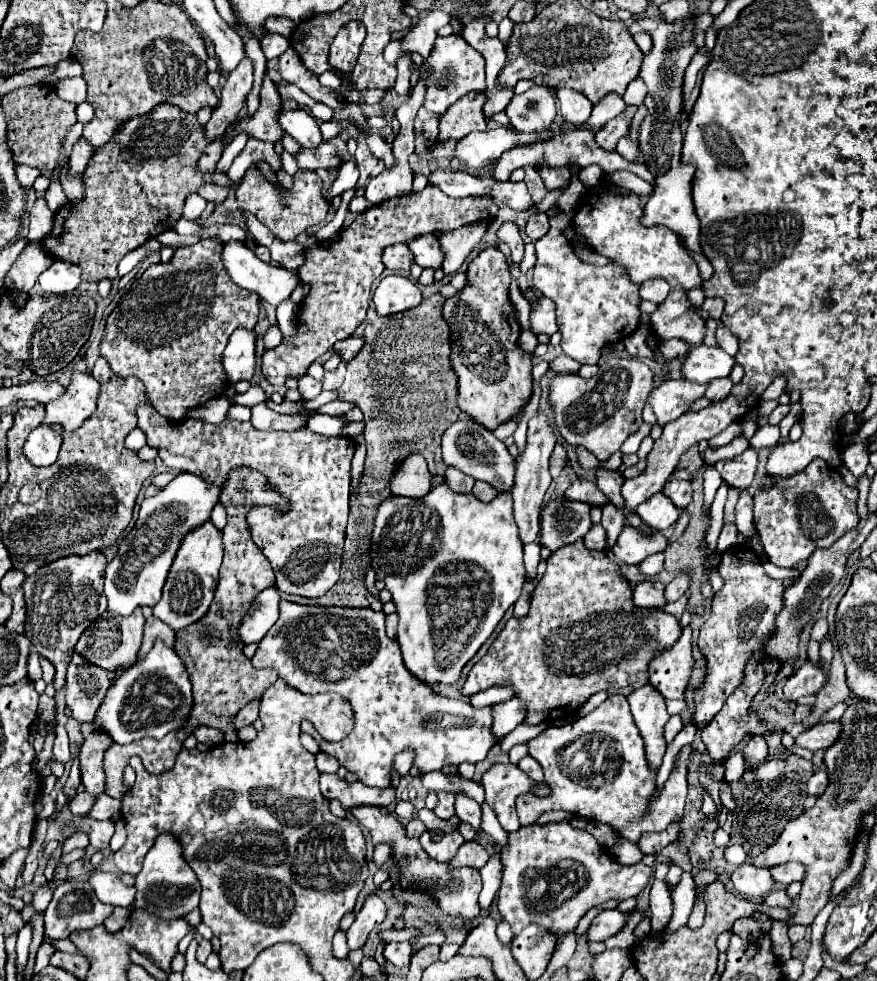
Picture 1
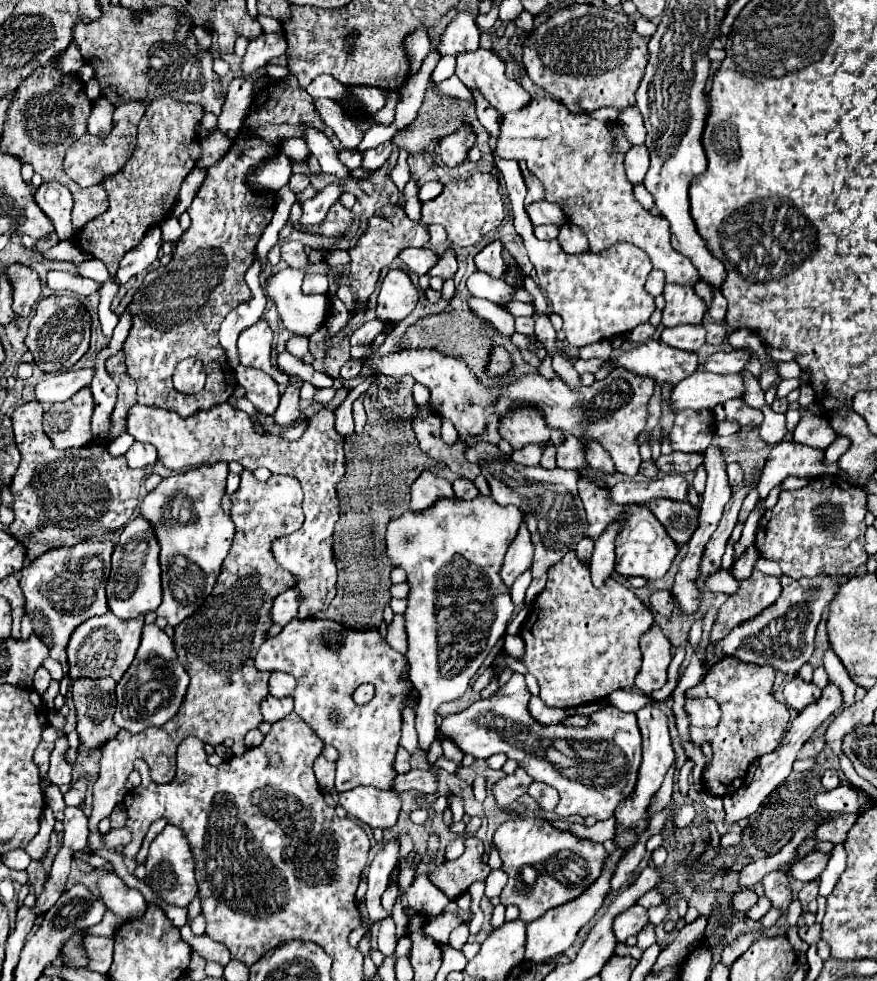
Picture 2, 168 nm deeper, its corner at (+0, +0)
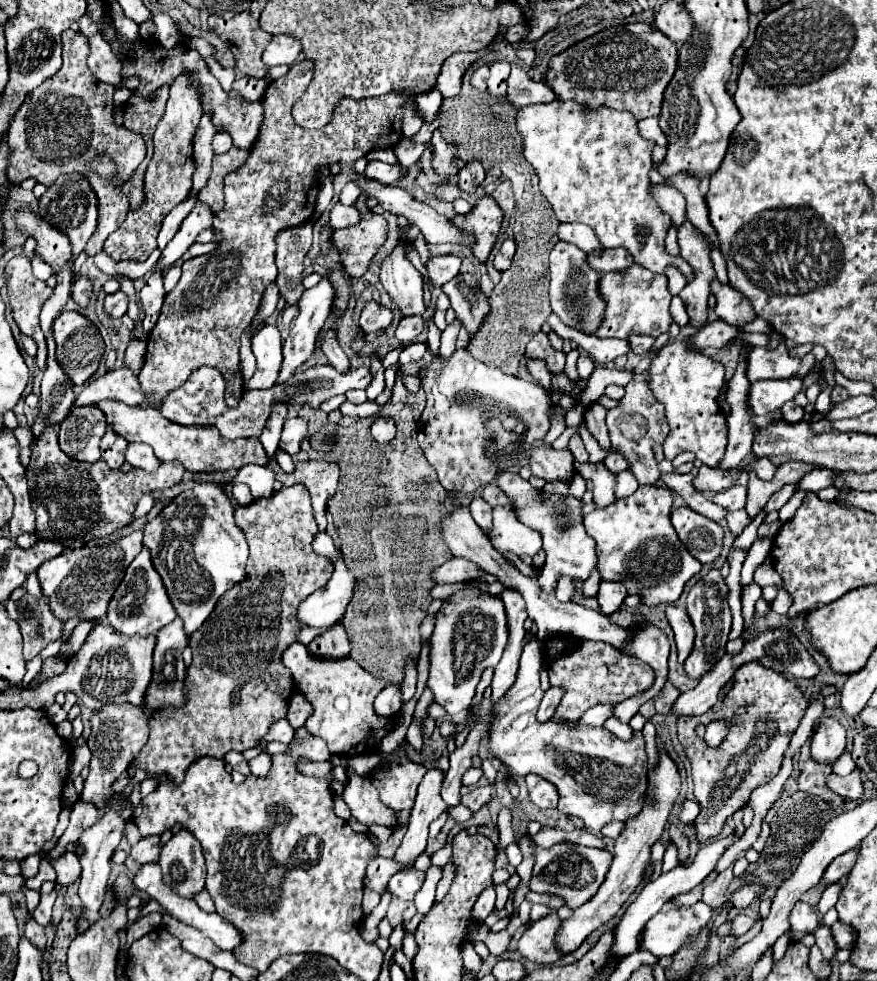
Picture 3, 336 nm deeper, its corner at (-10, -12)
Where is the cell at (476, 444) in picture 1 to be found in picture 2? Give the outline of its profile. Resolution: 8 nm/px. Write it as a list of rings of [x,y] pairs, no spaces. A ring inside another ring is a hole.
[[[475,441],[469,443],[469,449],[465,451],[467,461],[473,461],[479,465],[481,475],[487,479],[491,487],[491,497],[499,505],[517,505],[523,511],[523,519],[531,531],[531,541],[535,545],[535,557],[533,557],[533,583],[527,589],[525,605],[531,607],[535,597],[545,589],[547,581],[547,569],[563,559],[565,553],[573,551],[575,545],[585,537],[585,529],[589,527],[583,503],[577,495],[577,471],[565,471],[565,469],[553,469],[547,471],[545,467],[525,467],[509,459],[499,451],[497,445],[487,441]]]

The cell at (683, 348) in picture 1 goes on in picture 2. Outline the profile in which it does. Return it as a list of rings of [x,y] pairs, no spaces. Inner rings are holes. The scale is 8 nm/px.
[[[677,325],[661,331],[661,341],[683,351],[697,351],[705,343],[703,325]]]

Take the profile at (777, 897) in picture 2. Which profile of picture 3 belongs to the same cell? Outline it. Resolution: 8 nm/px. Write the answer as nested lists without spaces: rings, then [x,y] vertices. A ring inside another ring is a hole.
[[[797,901],[791,911],[791,929],[799,933],[815,933],[815,929],[821,925],[821,915],[807,903]]]

